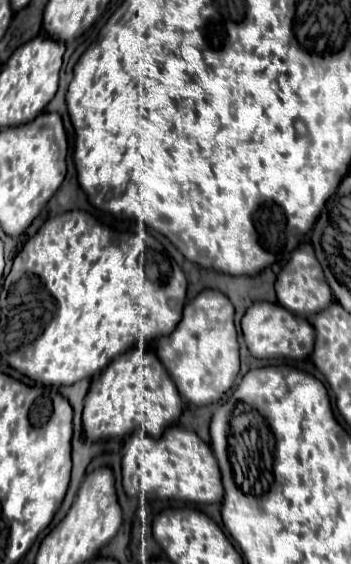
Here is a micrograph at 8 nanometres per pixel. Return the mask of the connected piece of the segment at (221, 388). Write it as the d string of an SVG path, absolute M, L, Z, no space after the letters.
M218 290L200 292L186 308L176 330L156 342L156 354L172 374L180 396L194 406L208 406L234 386L240 372L240 346L234 326L234 306Z

